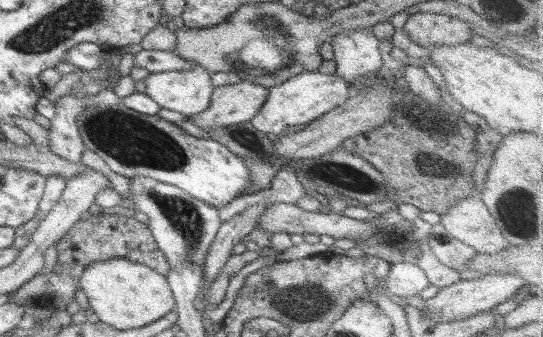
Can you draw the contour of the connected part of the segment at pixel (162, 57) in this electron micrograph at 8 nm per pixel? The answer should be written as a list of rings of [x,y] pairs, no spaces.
[[[141,50],[132,54],[133,66],[141,67],[149,73],[163,73],[165,71],[185,71],[194,66],[193,62],[187,61],[173,52],[157,50]]]

